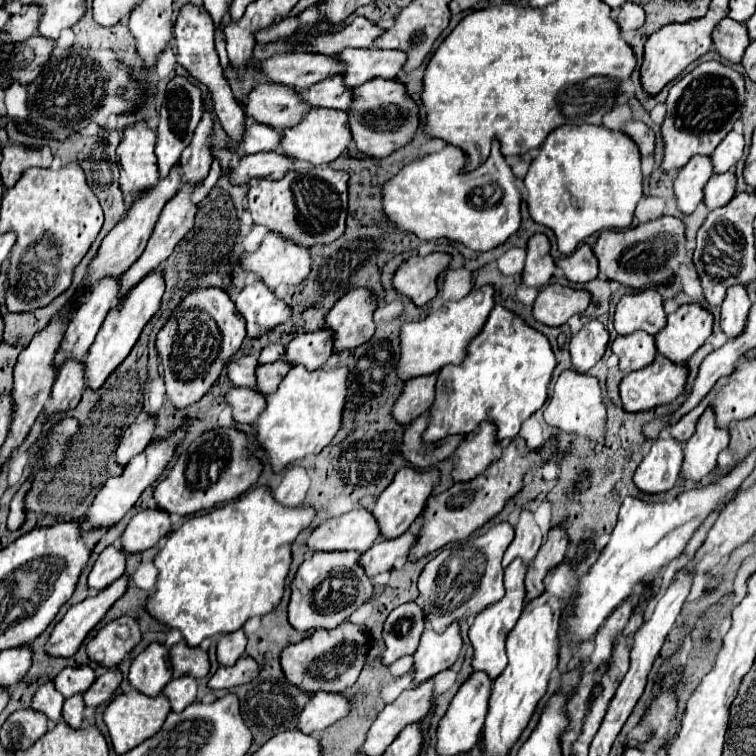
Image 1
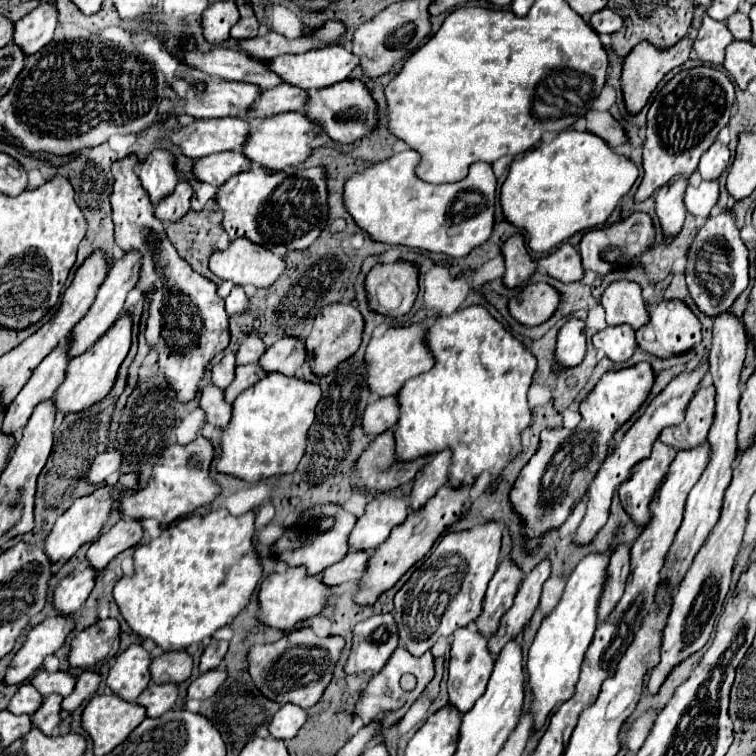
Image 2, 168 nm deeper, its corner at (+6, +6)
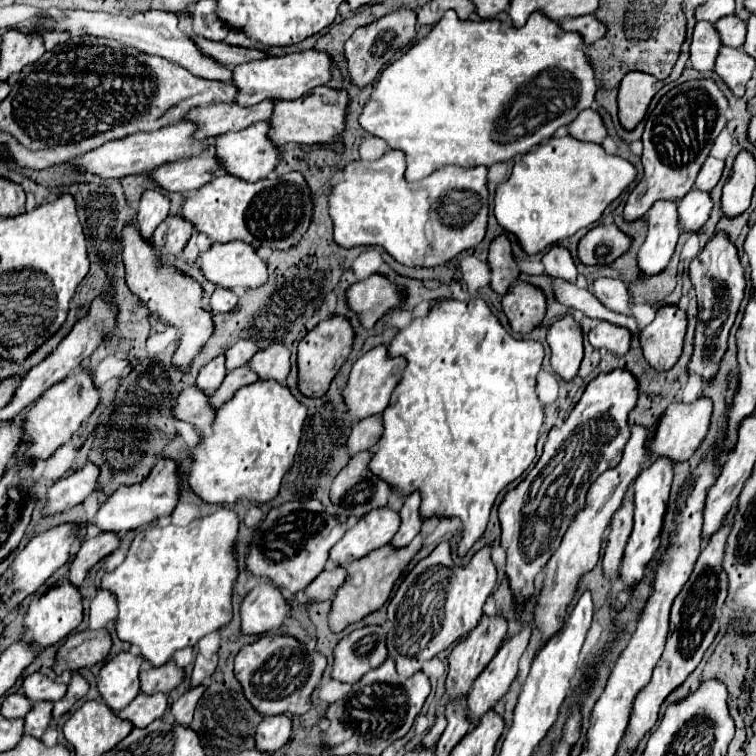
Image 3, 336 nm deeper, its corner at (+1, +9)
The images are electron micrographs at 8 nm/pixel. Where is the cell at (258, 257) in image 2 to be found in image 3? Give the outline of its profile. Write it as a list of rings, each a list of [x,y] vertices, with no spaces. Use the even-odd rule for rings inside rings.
[[[243,241],[213,243],[199,255],[199,267],[207,281],[225,289],[261,287],[267,281],[265,261]]]

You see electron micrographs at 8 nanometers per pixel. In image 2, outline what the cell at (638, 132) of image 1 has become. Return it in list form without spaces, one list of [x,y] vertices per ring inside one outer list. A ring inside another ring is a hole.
[[[590,110],[586,114],[588,118],[588,124],[586,124],[586,130],[588,132],[594,132],[596,136],[602,136],[612,148],[628,142],[628,136],[622,128],[622,124],[618,120],[612,118],[610,112],[598,112],[598,110]]]

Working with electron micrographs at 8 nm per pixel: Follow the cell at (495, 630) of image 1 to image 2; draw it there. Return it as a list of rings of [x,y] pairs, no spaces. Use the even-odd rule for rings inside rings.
[[[474,624],[472,626],[464,626],[460,630],[454,632],[452,636],[452,650],[450,650],[450,662],[448,662],[448,694],[450,694],[450,704],[454,704],[456,708],[460,708],[460,712],[468,712],[468,708],[472,708],[472,704],[484,694],[484,688],[490,680],[492,668],[494,668],[494,656],[488,648],[490,636],[484,636]]]

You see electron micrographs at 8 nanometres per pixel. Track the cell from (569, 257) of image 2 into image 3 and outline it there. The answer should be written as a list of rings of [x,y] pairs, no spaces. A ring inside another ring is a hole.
[[[559,245],[551,247],[549,253],[543,255],[543,265],[545,265],[545,275],[549,275],[553,279],[559,277],[569,283],[575,283],[577,267],[565,247],[559,247]]]

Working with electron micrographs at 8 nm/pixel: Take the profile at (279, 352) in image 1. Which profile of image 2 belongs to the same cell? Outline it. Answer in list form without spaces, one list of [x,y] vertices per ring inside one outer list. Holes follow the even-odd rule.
[[[246,338],[242,344],[240,344],[240,350],[238,350],[238,358],[236,362],[238,364],[254,364],[260,360],[260,356],[266,352],[266,344],[260,340],[260,338]]]

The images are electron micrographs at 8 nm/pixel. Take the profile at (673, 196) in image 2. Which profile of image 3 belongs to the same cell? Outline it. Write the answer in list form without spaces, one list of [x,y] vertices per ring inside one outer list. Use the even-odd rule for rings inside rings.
[[[657,201],[647,213],[647,239],[637,253],[637,265],[645,277],[661,273],[679,239],[677,229],[677,205],[673,201]]]

